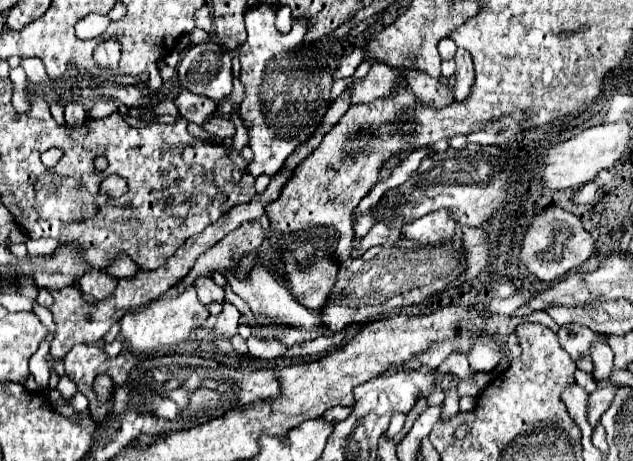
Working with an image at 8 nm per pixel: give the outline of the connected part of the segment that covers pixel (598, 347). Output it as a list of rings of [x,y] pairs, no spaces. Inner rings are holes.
[[[593,342],[591,344],[591,358],[595,364],[595,376],[607,378],[613,370],[613,352],[607,342]]]

